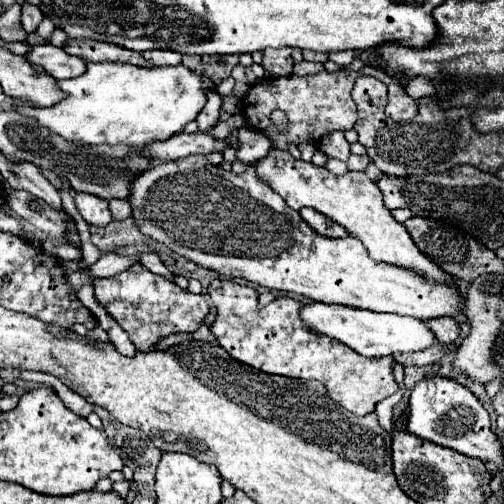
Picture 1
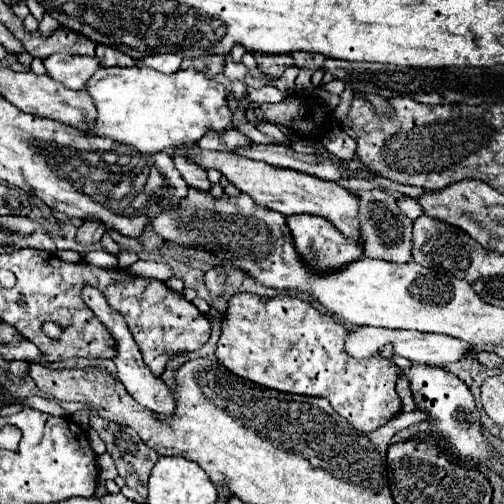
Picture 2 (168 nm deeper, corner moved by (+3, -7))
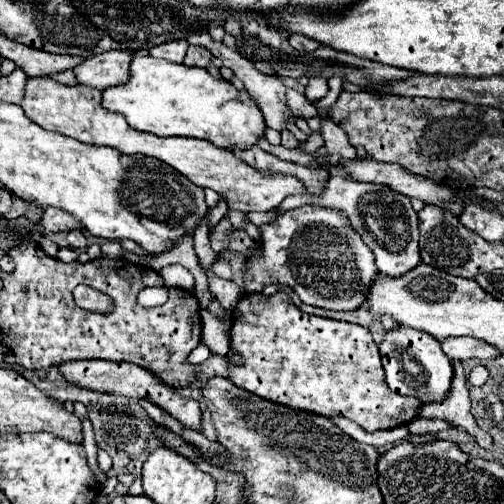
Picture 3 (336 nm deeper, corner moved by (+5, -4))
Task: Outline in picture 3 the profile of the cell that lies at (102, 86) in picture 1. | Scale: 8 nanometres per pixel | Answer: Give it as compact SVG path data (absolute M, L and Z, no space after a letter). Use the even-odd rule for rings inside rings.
M139 55L131 63L129 83L103 91L105 109L119 113L127 123L157 137L195 137L221 149L251 149L265 137L265 119L247 91L239 91L231 81L213 77L207 69L187 67L149 55Z

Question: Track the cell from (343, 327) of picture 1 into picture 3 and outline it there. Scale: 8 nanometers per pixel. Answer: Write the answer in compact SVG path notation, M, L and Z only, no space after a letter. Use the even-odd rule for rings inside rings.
M451 337L441 347L443 347L445 355L449 355L451 359L469 359L469 357L475 357L475 359L495 359L495 357L501 355L489 343L477 341L477 339L469 339L469 337L455 337L455 339Z

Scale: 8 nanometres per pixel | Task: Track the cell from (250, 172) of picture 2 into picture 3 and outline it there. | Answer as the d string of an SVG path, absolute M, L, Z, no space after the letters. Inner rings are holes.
M27 79L25 97L21 103L25 115L33 119L37 125L57 131L61 135L73 137L87 145L105 145L113 147L123 155L147 155L155 157L167 165L171 165L175 171L185 175L191 183L213 189L215 193L223 195L227 201L227 207L241 213L251 211L271 211L281 205L281 201L287 195L293 193L305 193L305 187L301 181L289 175L259 175L253 167L243 163L235 157L233 151L223 151L219 147L213 147L207 141L201 139L181 139L181 137L167 137L161 139L151 133L141 133L137 129L131 129L125 121L125 117L107 111L101 107L101 91L87 87L87 85L75 85L67 87L53 79Z

